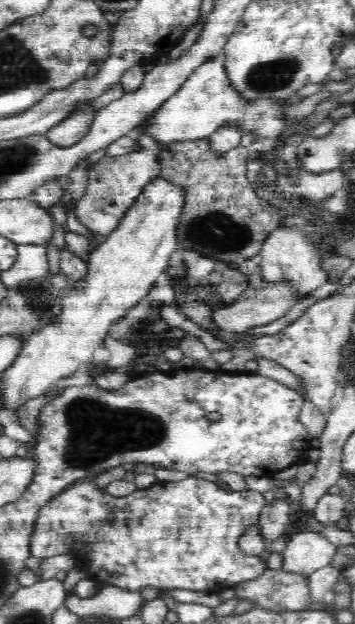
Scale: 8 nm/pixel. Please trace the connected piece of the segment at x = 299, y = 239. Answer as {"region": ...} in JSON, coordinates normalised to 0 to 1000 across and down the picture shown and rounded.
{"region":[[[789,362],[738,389],[730,407],[735,420],[727,425],[741,450],[752,455],[777,455],[797,449],[820,452],[837,462],[837,482],[924,452],[921,439],[899,425],[901,402],[856,367]]]}

